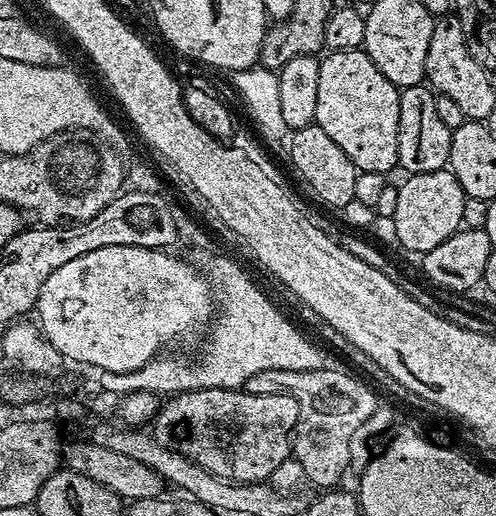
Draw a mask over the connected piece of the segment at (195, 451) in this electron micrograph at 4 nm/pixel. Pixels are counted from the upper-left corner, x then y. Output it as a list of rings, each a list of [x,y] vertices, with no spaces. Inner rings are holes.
[[[196,392],[169,395],[160,405],[154,428],[198,466],[234,484],[259,484],[272,478],[268,476],[289,462],[292,435],[301,408],[295,397],[287,394],[253,396],[224,400],[221,404],[196,404],[196,398]]]

